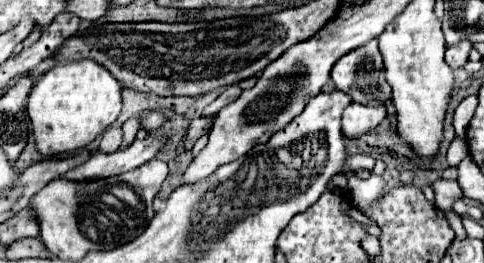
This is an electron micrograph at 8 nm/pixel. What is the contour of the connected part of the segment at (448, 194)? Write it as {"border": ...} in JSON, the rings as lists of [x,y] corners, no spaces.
{"border":[[[436,180],[432,184],[432,190],[434,190],[434,200],[436,200],[436,206],[442,210],[442,212],[448,212],[452,210],[452,204],[460,198],[464,198],[464,192],[460,188],[460,184],[456,180]]]}

